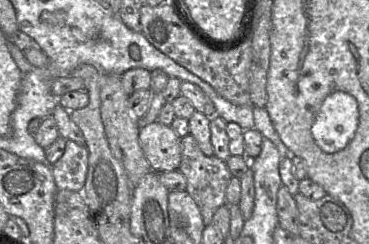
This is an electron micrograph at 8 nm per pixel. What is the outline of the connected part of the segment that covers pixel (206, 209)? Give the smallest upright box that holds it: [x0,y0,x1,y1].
[178,134,233,226]

